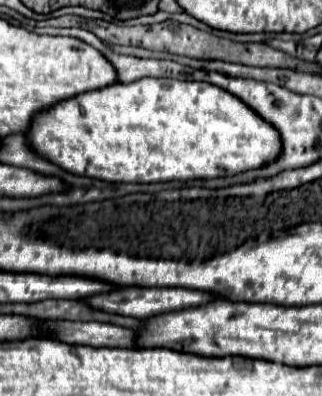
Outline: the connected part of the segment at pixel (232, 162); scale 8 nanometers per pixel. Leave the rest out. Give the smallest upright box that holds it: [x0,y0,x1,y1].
[25,77,281,183]

